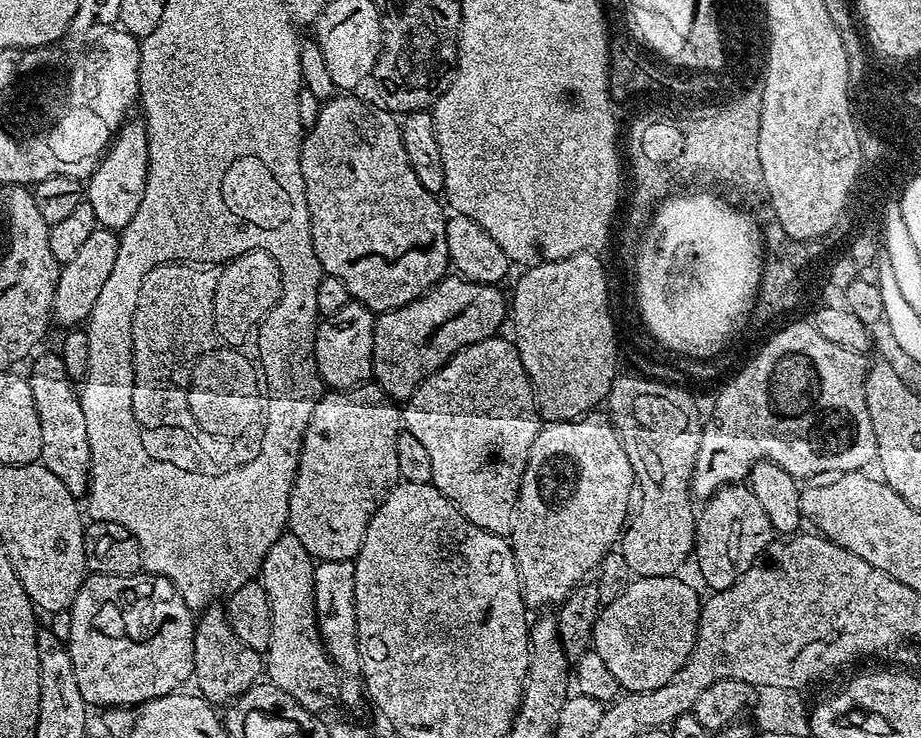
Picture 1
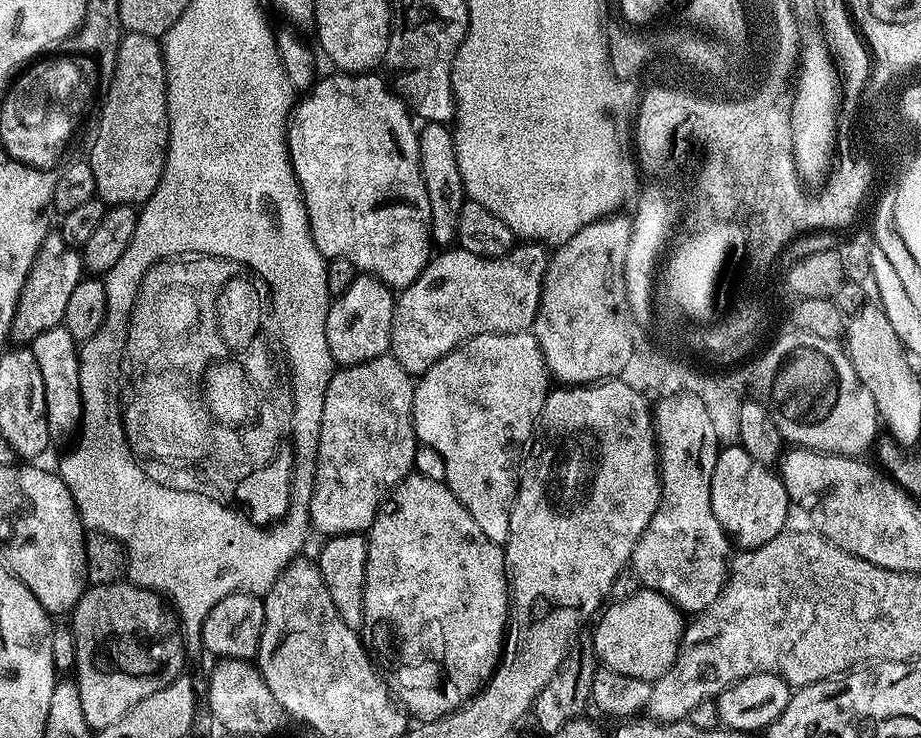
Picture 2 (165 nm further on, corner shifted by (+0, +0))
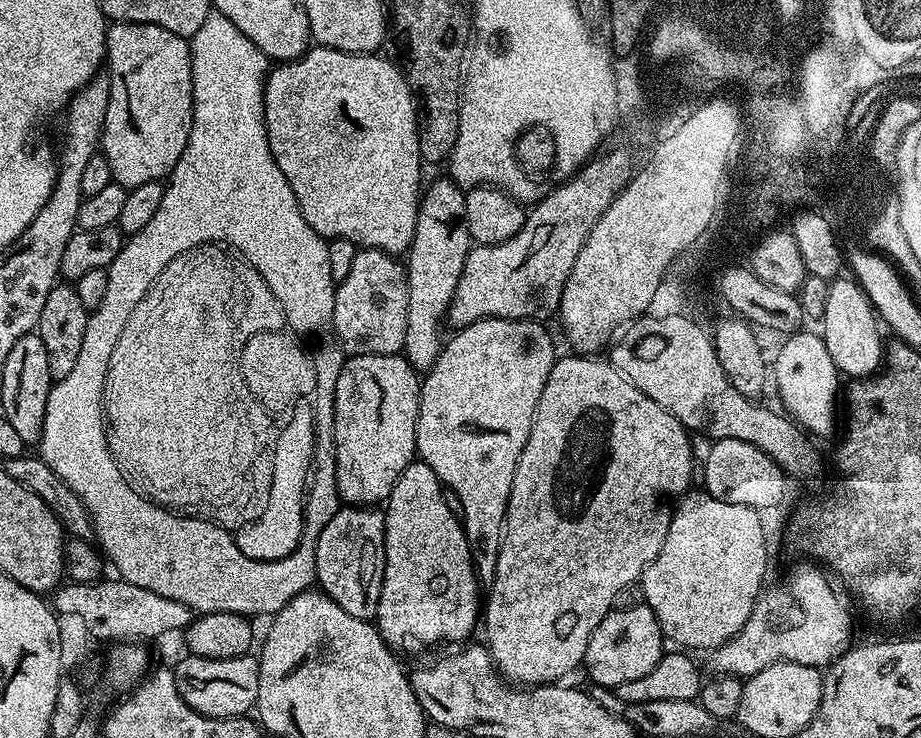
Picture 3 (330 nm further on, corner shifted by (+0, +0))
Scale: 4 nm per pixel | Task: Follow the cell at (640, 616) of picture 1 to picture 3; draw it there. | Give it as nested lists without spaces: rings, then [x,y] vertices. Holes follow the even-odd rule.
[[[647,604],[634,606],[634,610],[613,610],[598,622],[594,634],[590,634],[590,642],[586,646],[583,667],[588,668],[588,676],[593,685],[615,690],[622,682],[630,682],[630,678],[642,678],[642,674],[650,674],[654,666],[666,654],[666,637],[658,626],[658,618],[649,610]]]

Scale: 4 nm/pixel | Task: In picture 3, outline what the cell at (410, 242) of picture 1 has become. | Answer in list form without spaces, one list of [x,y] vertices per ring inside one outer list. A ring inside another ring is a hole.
[[[312,46],[297,60],[277,63],[264,81],[264,121],[270,150],[278,162],[278,170],[286,174],[286,182],[290,182],[290,190],[294,190],[294,198],[298,198],[298,206],[313,230],[328,240],[349,240],[360,248],[377,248],[399,257],[407,253],[408,247],[412,244],[414,226],[418,226],[418,210],[422,195],[418,104],[412,89],[404,81],[403,71],[391,59],[383,60],[382,57],[380,54],[359,56],[353,52],[339,52],[333,48]]]

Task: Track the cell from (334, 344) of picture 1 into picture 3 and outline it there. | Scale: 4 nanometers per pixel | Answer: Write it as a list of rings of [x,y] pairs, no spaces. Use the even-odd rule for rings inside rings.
[[[360,248],[350,274],[336,284],[332,331],[345,353],[354,356],[395,356],[404,350],[407,305],[408,277],[405,265],[388,252],[377,248]]]

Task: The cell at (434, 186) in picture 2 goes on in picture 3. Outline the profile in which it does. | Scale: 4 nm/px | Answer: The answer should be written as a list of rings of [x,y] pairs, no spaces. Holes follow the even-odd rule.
[[[450,178],[443,179],[436,180],[429,188],[427,185],[423,189],[418,210],[418,226],[414,226],[414,238],[406,253],[408,305],[406,306],[406,338],[403,355],[417,370],[432,368],[436,359],[440,357],[440,349],[446,340],[443,328],[446,328],[448,307],[452,305],[458,278],[462,278],[462,266],[466,266],[466,258],[474,247],[470,226],[466,226],[465,189],[455,184]]]

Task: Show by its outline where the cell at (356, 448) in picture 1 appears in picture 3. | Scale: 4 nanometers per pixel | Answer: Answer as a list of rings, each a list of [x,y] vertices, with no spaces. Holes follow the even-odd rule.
[[[366,354],[365,356],[349,355],[342,366],[342,374],[338,374],[338,386],[334,390],[334,446],[336,447],[336,469],[338,470],[338,490],[340,499],[348,506],[380,506],[394,490],[394,482],[402,478],[402,470],[410,466],[418,456],[416,450],[416,423],[420,413],[421,377],[417,369],[408,363],[403,355],[383,356],[382,354]]]

